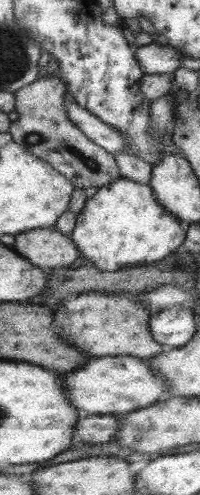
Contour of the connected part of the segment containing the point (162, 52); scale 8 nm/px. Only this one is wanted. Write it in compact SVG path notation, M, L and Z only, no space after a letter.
M154 43L138 46L136 58L142 72L148 75L174 73L182 62L176 49Z

